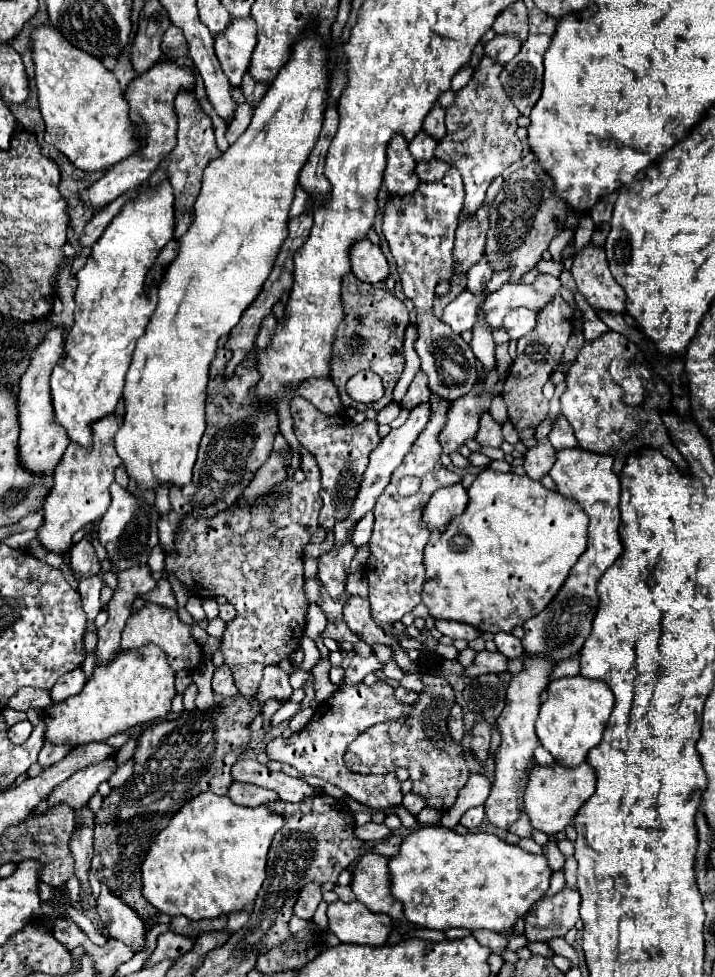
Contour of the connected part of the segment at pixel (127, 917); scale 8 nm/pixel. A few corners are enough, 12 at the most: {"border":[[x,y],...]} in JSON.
{"border":[[101,886],[97,912],[111,938],[145,948],[145,924]]}

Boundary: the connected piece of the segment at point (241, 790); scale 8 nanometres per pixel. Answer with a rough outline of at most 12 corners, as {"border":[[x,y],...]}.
{"border":[[251,784],[229,786],[233,804],[255,808],[279,798],[273,790]]}

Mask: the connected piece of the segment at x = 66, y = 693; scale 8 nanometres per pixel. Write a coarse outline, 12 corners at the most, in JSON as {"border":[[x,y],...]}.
{"border":[[81,668],[59,678],[51,700],[63,702],[79,694],[87,678]]}

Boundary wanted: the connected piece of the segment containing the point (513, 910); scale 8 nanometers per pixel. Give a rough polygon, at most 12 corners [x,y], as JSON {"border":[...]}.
{"border":[[425,826],[389,858],[409,922],[511,930],[545,856]]}

